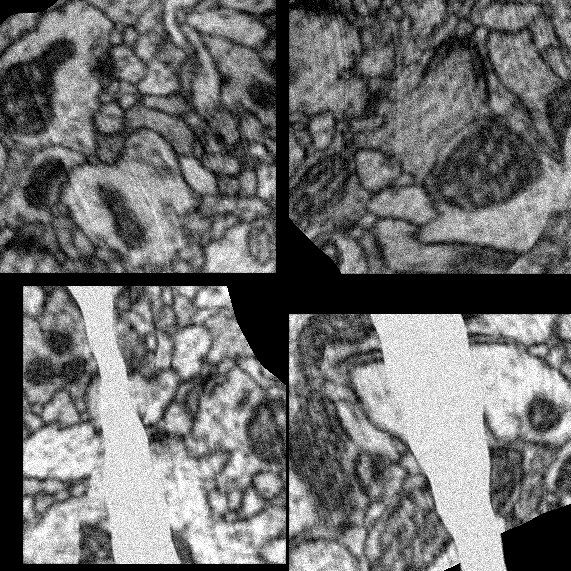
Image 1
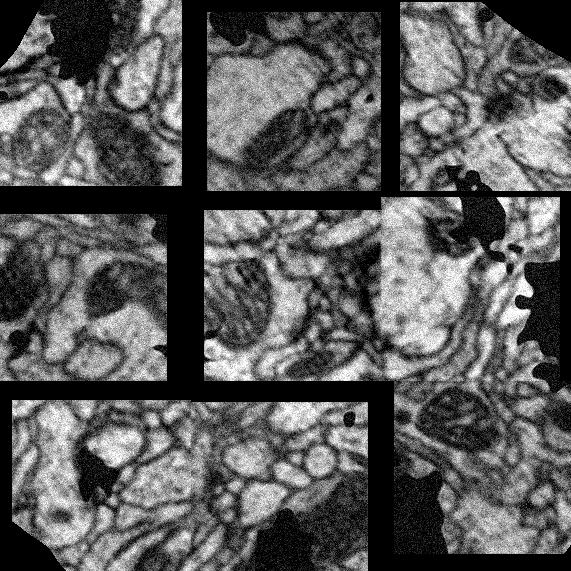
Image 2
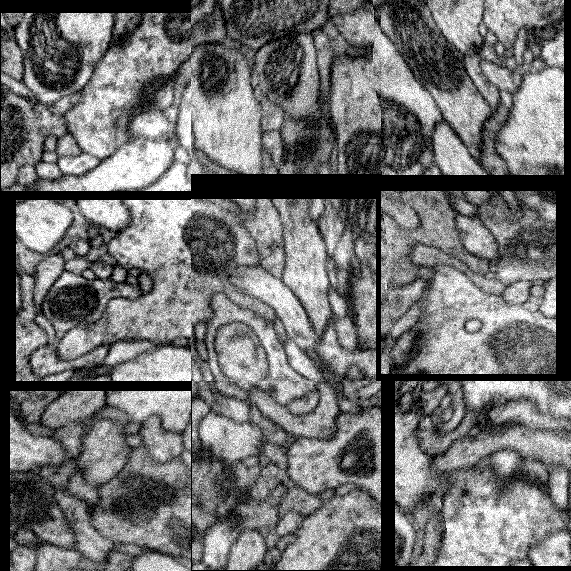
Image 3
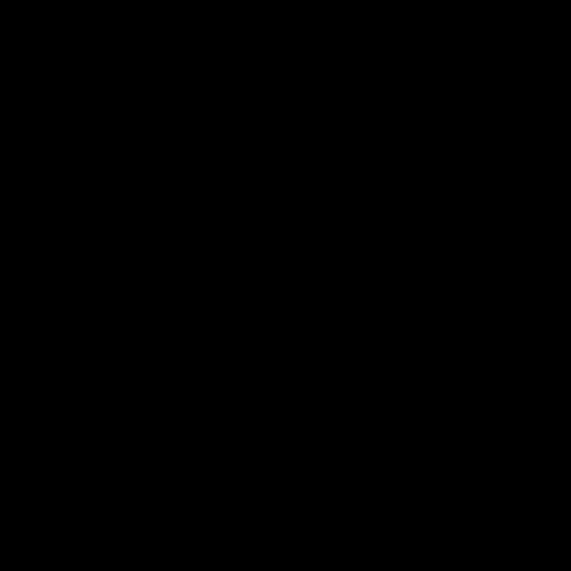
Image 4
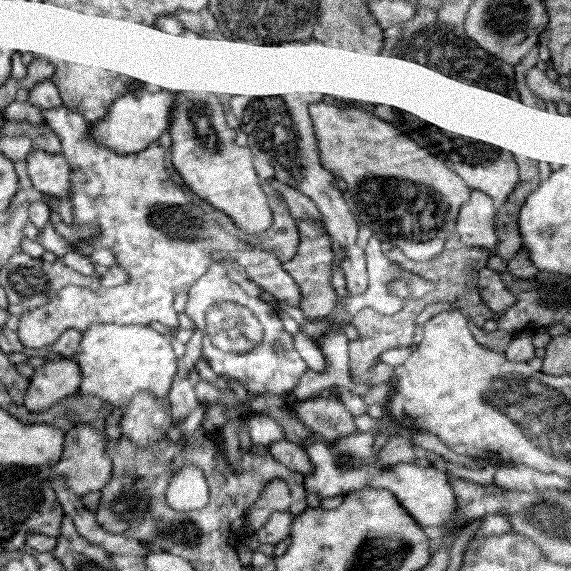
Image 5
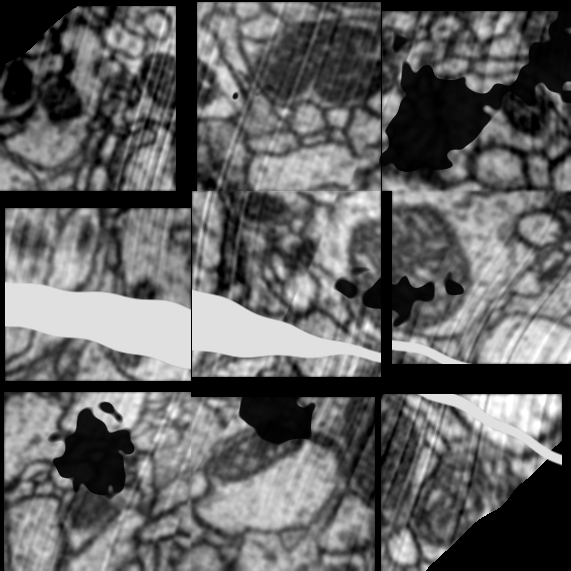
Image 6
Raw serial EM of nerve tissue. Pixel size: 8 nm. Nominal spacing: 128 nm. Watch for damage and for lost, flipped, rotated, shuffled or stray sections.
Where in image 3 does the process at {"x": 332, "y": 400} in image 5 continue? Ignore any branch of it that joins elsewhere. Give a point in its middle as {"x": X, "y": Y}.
{"x": 320, "y": 425}

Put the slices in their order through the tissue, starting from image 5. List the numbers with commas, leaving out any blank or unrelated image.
5, 3, 1, 6, 2

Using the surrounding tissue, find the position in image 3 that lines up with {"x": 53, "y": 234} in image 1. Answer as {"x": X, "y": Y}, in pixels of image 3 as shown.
{"x": 451, "y": 393}

